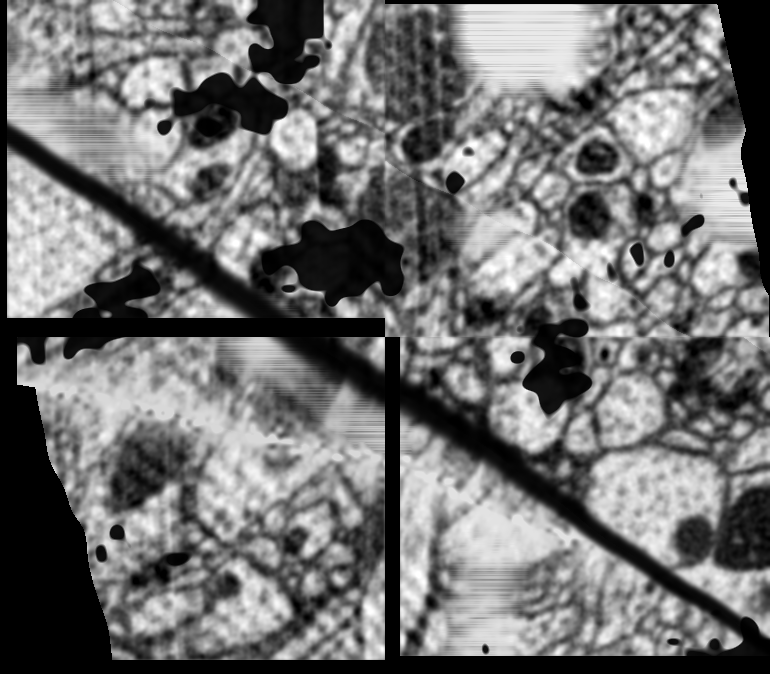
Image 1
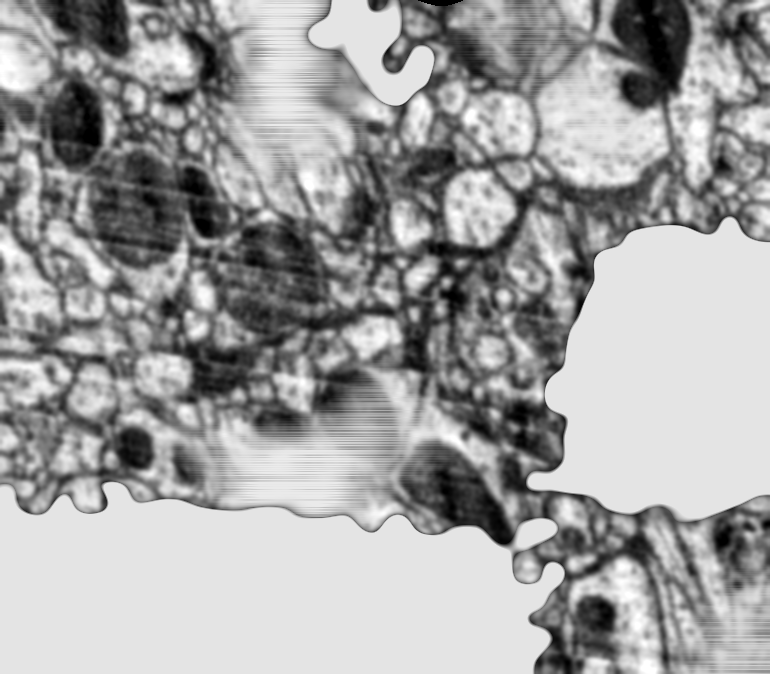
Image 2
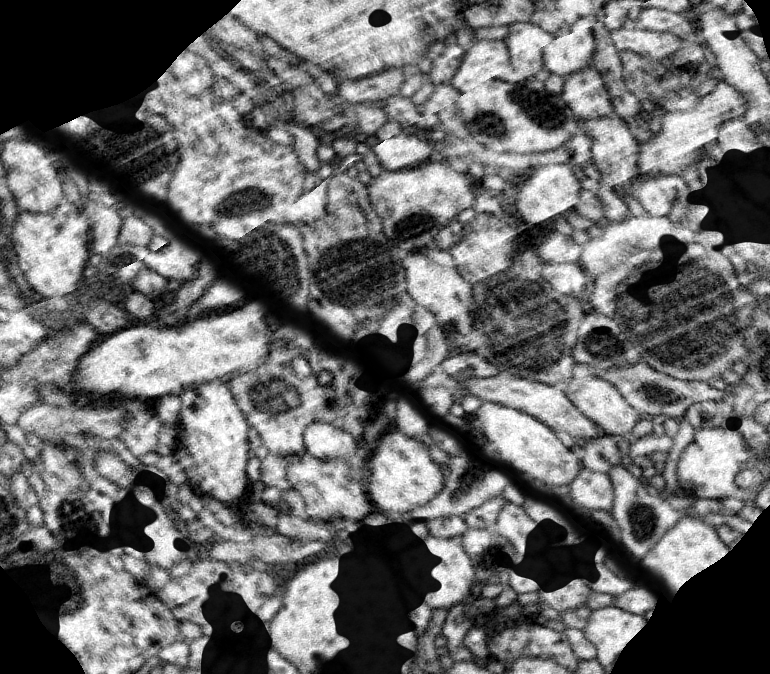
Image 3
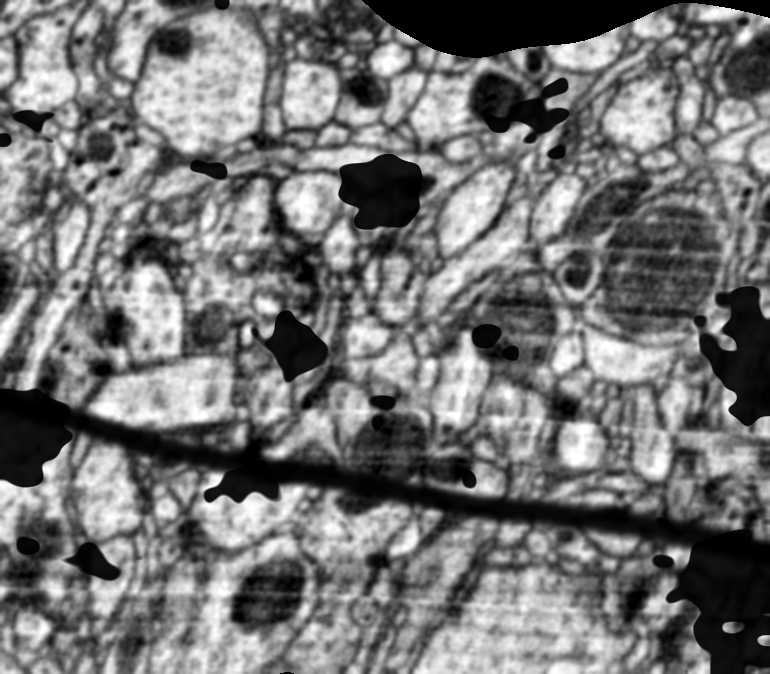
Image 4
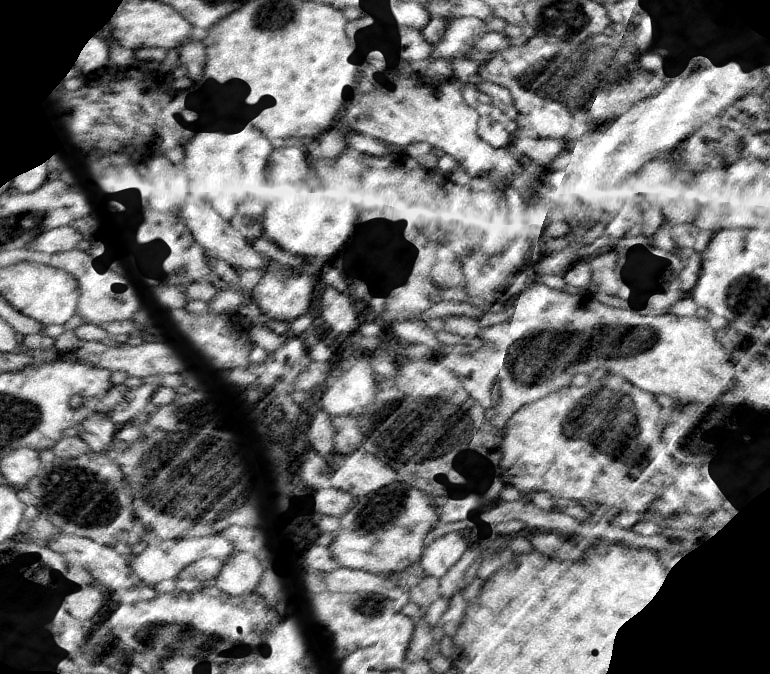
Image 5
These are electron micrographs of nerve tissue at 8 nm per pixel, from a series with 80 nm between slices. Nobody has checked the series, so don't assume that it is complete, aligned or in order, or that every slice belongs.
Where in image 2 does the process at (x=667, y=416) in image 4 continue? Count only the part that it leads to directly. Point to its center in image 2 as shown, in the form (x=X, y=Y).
(x=84, y=303)

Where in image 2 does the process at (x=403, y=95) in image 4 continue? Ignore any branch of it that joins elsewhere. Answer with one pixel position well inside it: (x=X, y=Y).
(x=415, y=129)

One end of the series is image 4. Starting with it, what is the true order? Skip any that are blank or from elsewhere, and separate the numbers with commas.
4, 3, 1, 2, 5

